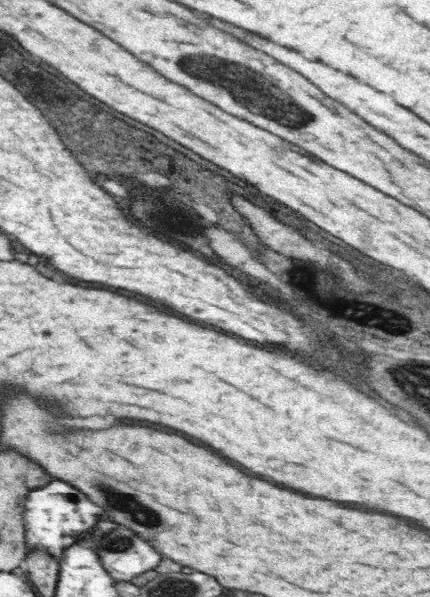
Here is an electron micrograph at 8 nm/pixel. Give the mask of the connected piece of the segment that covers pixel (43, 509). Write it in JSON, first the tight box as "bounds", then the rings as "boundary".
{"bounds":[23,478,104,561],"boundary":[[[56,478],[44,487],[30,490],[23,510],[28,551],[46,550],[57,561],[60,561],[67,547],[86,537],[104,514],[104,509],[76,489],[76,486]]]}

